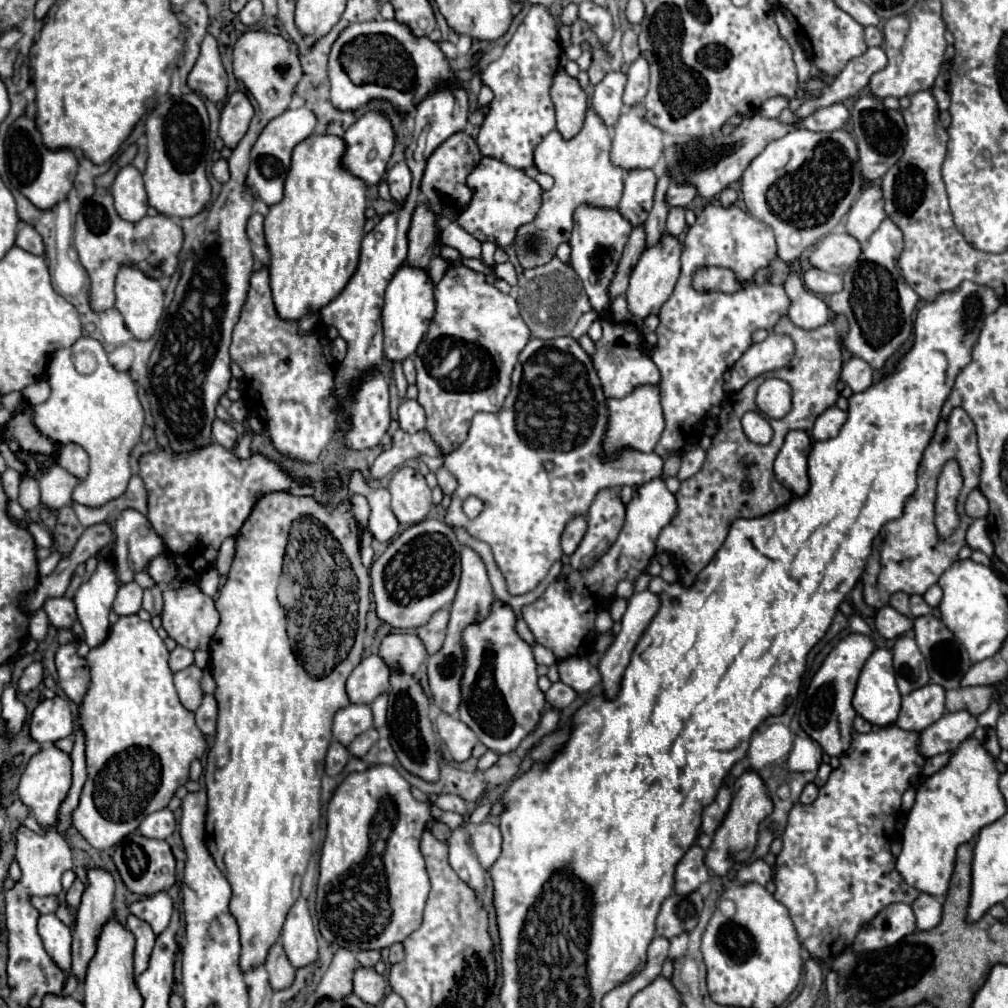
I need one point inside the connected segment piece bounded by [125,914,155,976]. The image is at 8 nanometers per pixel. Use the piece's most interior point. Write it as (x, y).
(145, 938)

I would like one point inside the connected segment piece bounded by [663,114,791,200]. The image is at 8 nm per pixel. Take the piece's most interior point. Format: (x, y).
(711, 164)

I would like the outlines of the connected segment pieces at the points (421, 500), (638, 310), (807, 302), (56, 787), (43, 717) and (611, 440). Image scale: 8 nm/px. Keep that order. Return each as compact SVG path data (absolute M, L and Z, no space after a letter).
M405 466L397 470L389 484L391 492L391 510L397 516L397 520L405 526L417 524L427 518L431 510L431 488L425 482L425 476Z
M663 232L659 242L655 246L649 246L641 254L637 266L633 268L629 288L627 288L627 304L629 304L629 312L633 314L633 324L641 326L649 314L659 314L661 304L671 296L673 286L681 272L681 252L683 252L681 240L675 238L673 234Z
M791 274L787 278L785 292L791 298L787 316L795 326L803 330L813 330L829 320L831 314L827 304L817 294L811 294L811 290L803 286L803 280L797 274Z
M55 746L39 750L25 766L21 772L21 782L19 782L19 796L23 804L35 814L37 822L43 826L53 826L57 808L65 800L67 792L71 786L71 758L63 750L57 750Z
M61 696L45 698L31 714L29 734L37 742L57 742L73 734L73 714Z
M659 384L637 386L625 398L609 398L607 408L609 408L609 424L607 424L607 434L605 434L605 442L603 442L603 450L607 454L613 454L621 448L635 448L641 452L653 452L653 448L657 446L657 442L665 430Z

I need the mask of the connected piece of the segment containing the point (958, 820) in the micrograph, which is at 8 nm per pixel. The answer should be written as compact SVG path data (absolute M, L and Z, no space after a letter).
M967 738L957 748L951 762L917 788L917 798L903 830L903 850L895 866L909 886L937 898L947 896L947 882L955 868L959 844L969 842L983 826L1005 814L999 776L987 750L975 738Z

